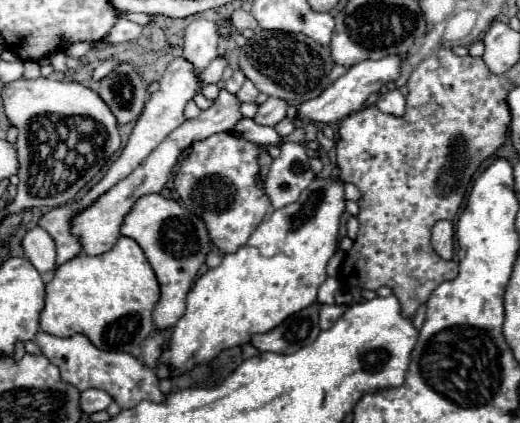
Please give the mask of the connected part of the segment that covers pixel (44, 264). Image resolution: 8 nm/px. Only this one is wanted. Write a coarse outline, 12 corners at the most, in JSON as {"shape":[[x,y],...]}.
{"shape":[[41,227],[21,239],[25,257],[37,271],[55,269],[53,239]]}

